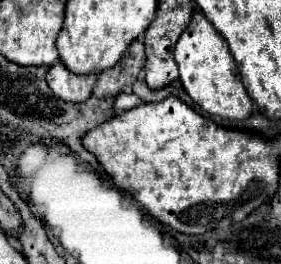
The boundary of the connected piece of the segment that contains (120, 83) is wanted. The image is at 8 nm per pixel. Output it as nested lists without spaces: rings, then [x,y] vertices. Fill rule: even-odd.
[[[135,40],[115,68],[109,68],[97,76],[93,94],[97,98],[121,94],[139,78],[139,72],[143,66],[145,66],[145,46],[143,42]]]

